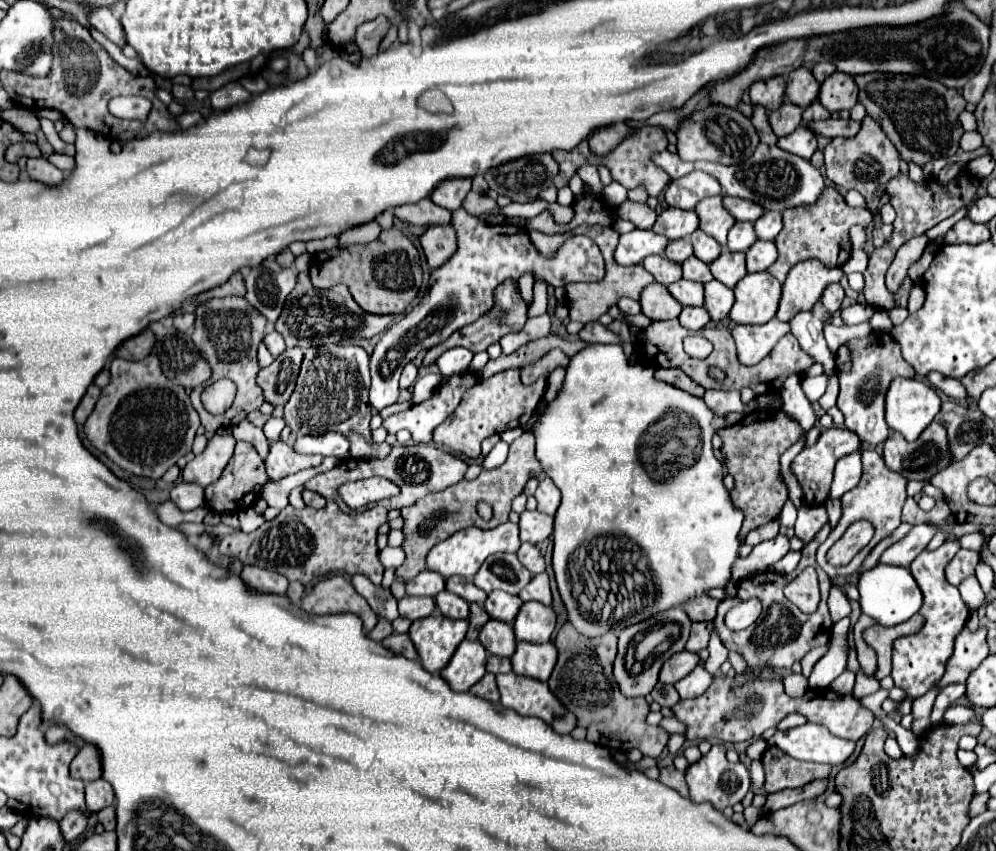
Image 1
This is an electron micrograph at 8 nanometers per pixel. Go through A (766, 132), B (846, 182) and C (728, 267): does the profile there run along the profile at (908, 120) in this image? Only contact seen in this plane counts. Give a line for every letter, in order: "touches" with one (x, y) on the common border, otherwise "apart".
A: apart
B: touches (884, 132)
C: apart

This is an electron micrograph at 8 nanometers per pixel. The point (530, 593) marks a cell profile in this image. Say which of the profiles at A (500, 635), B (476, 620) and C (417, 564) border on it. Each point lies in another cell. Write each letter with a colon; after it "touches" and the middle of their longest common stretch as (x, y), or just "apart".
A: apart
B: apart
C: apart

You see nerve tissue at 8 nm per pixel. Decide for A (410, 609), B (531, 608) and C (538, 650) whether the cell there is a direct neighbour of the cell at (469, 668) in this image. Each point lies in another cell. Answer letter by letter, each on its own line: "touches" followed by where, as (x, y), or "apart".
A: apart
B: apart
C: apart

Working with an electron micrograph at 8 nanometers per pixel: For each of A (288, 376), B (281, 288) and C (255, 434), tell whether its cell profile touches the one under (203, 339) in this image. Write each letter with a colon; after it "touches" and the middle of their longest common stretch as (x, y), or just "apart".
A: touches (259, 386)
B: touches (258, 310)
C: touches (237, 423)

